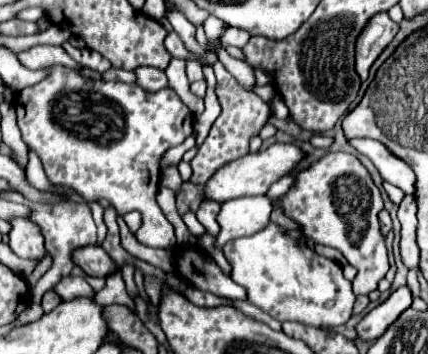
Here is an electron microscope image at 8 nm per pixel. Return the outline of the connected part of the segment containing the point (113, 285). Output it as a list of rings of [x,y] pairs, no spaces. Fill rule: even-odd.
[[[120,268],[115,274],[111,274],[111,276],[106,278],[104,288],[96,293],[94,299],[101,306],[120,304],[129,307],[131,312],[136,311],[135,303],[126,291]]]

